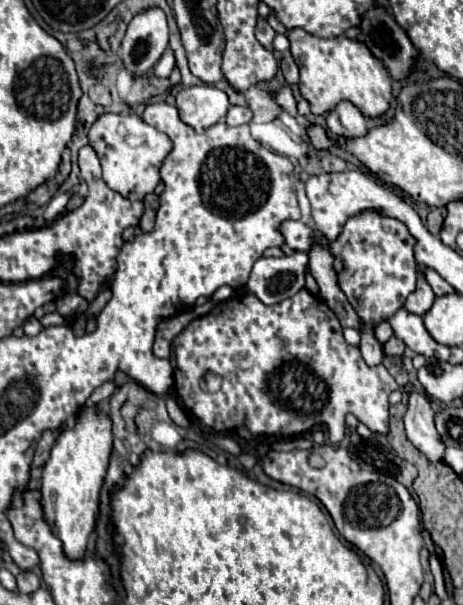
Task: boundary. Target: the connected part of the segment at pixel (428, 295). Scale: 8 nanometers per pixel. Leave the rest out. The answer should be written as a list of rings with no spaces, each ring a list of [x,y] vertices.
[[[418,274],[418,286],[416,286],[416,292],[412,292],[404,304],[404,308],[410,312],[410,314],[418,314],[418,316],[424,316],[426,310],[430,310],[430,306],[434,304],[434,292],[432,288],[428,286],[428,282],[424,280],[422,274]]]

